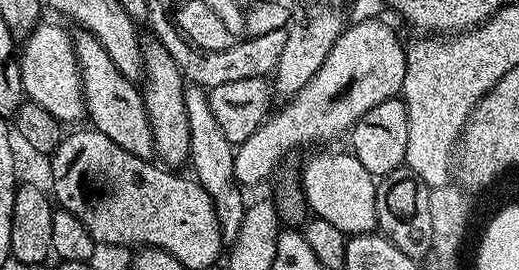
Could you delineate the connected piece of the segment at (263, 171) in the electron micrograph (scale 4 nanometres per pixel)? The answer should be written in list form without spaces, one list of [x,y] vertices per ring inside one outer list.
[[[361,20],[358,24],[350,23],[340,38],[331,46],[331,54],[327,54],[327,62],[319,66],[315,78],[299,90],[299,94],[288,97],[281,109],[274,111],[247,138],[242,144],[236,145],[233,153],[233,178],[238,185],[257,184],[260,180],[265,180],[272,174],[277,166],[277,162],[292,148],[299,148],[303,144],[317,144],[320,140],[333,140],[336,136],[348,133],[379,102],[387,102],[394,99],[400,93],[405,77],[405,53],[406,45],[401,45],[399,37],[393,33],[393,28],[389,24],[384,24],[381,20]]]

